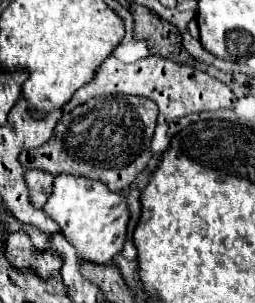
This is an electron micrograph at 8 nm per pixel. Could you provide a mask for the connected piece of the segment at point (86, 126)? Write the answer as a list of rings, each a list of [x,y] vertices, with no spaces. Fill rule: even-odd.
[[[109,94],[87,100],[59,120],[53,136],[43,146],[23,152],[19,160],[25,168],[41,168],[55,176],[63,172],[87,176],[105,182],[113,192],[121,192],[147,168],[153,156],[151,138],[157,120],[155,108],[153,100],[145,100],[143,96]]]

